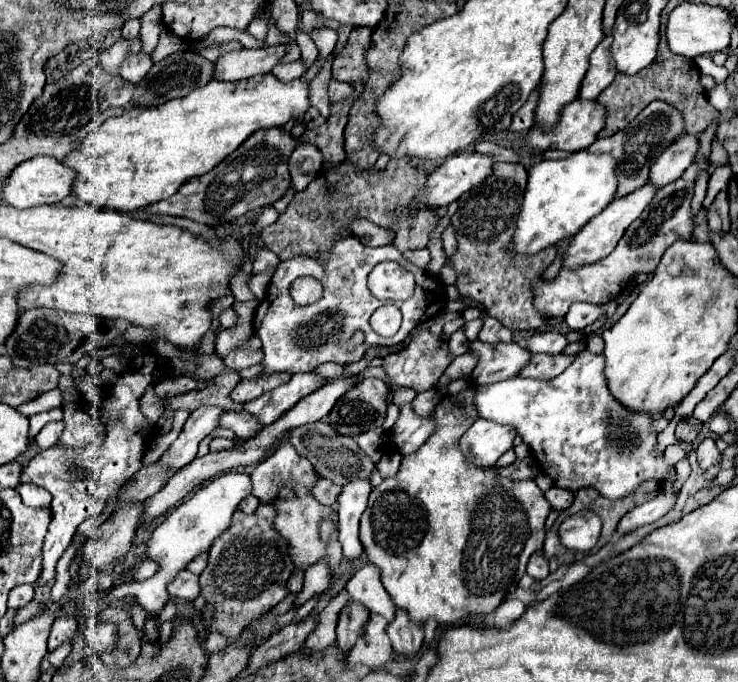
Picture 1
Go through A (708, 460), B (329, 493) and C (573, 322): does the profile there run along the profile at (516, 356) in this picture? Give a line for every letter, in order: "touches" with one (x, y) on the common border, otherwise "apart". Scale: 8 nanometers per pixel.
A: apart
B: apart
C: apart

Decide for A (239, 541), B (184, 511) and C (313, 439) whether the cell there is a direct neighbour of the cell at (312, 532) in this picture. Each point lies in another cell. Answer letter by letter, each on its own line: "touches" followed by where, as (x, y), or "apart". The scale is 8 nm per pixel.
A: touches (279, 533)
B: touches (252, 483)
C: touches (305, 458)

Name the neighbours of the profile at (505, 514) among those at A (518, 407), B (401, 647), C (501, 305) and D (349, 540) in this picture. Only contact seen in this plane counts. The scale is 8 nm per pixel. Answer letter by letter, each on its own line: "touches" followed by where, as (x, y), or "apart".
A: touches (474, 404)
B: touches (410, 617)
C: apart
D: touches (360, 522)

